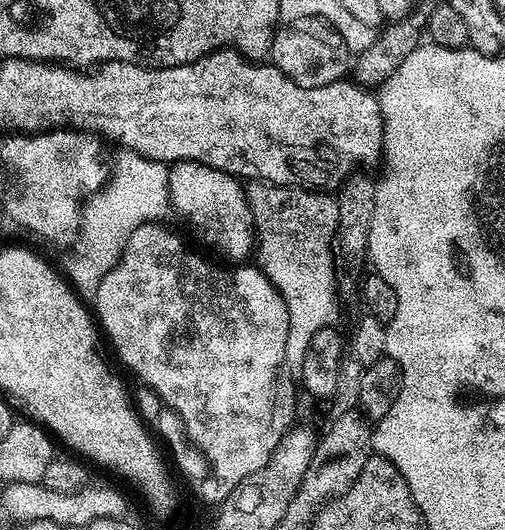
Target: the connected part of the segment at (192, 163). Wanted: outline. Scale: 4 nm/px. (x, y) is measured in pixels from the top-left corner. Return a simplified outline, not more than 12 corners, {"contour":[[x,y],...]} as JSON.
{"contour":[[199,160],[168,173],[171,207],[232,262],[258,228],[233,173]]}

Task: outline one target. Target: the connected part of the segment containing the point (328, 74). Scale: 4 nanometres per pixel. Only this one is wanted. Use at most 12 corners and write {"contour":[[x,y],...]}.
{"contour":[[320,17],[281,25],[270,58],[302,89],[343,79],[352,53]]}

